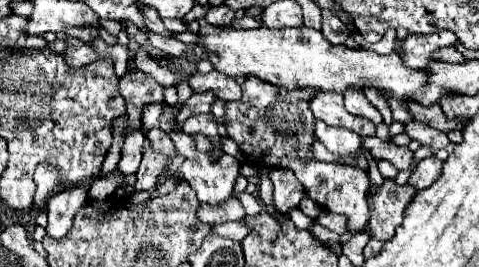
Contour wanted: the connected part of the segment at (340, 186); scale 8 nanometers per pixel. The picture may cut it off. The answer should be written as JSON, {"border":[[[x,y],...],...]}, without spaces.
{"border":[[[247,77],[247,81],[243,83],[243,97],[235,103],[225,103],[225,129],[227,135],[237,143],[249,165],[291,169],[301,181],[307,197],[311,197],[325,211],[345,215],[349,223],[347,229],[351,233],[357,233],[363,231],[369,221],[369,207],[365,199],[369,189],[369,175],[353,165],[321,163],[315,159],[315,117],[309,109],[309,101],[315,93],[317,89],[303,89],[301,105],[301,95],[259,81],[257,77]]]}

